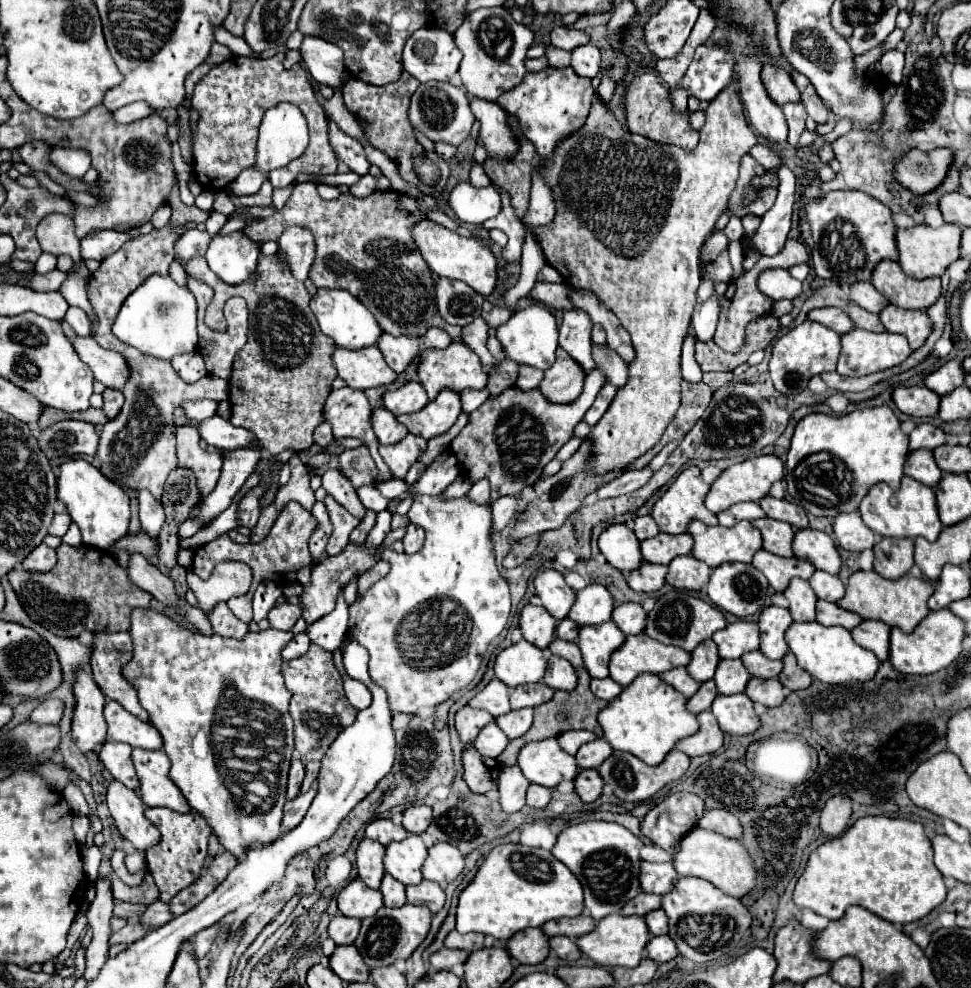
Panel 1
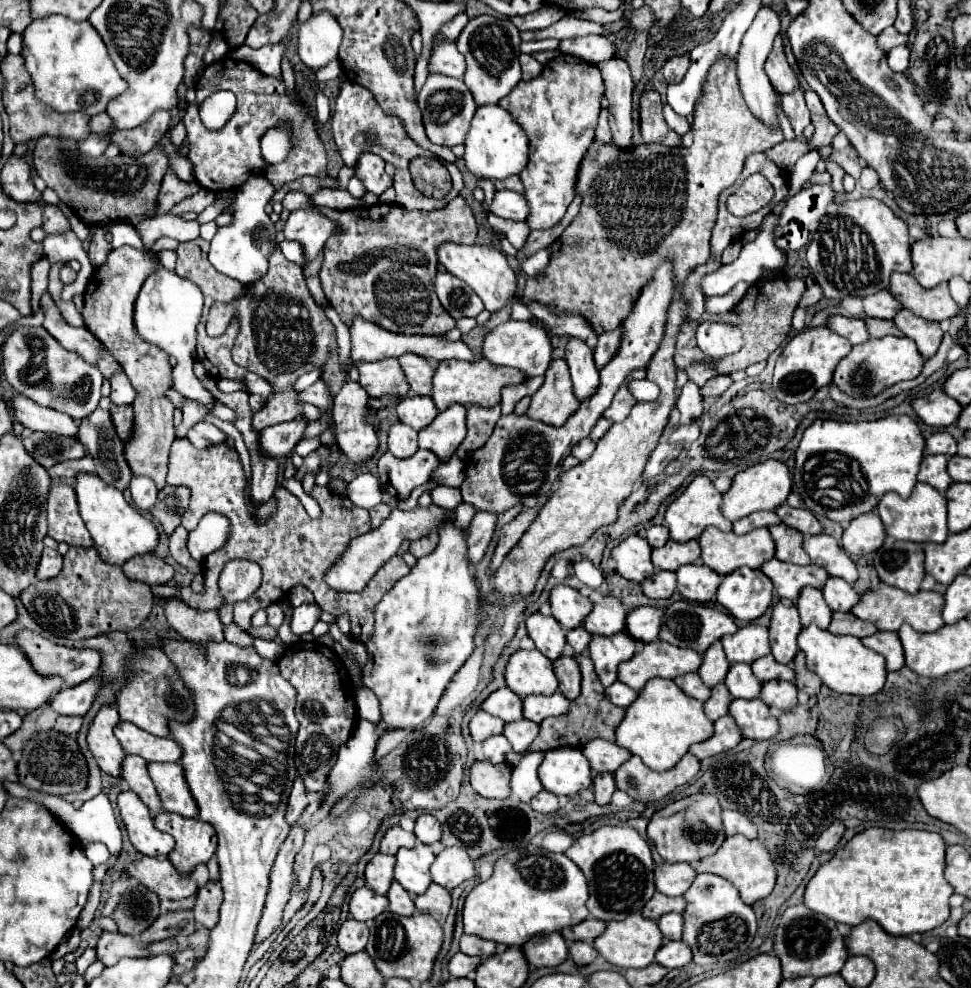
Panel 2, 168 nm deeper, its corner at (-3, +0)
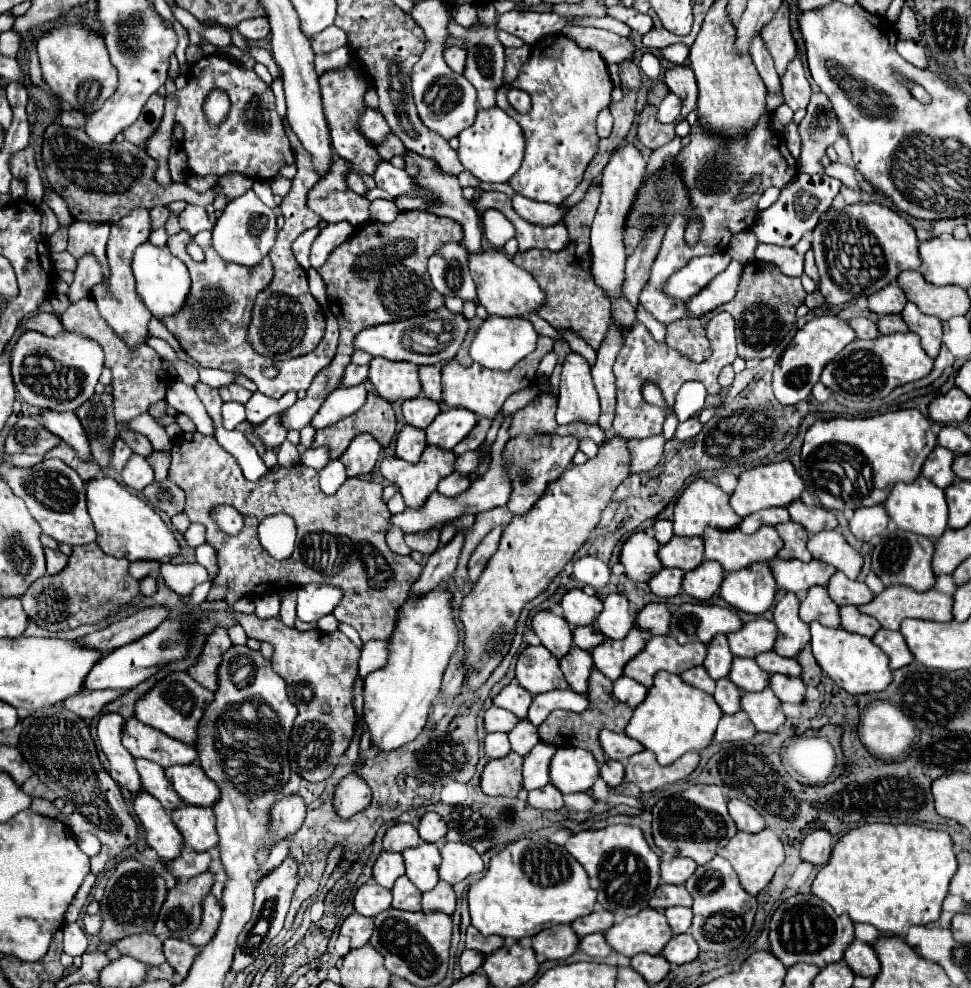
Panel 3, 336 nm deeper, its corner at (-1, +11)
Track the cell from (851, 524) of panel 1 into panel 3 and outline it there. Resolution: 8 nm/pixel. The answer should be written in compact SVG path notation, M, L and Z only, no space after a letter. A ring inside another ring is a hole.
M871 506L871 508L855 510L853 518L849 520L849 526L855 538L863 542L871 542L873 538L881 536L887 530L887 522L889 522L889 516L883 510L883 506Z

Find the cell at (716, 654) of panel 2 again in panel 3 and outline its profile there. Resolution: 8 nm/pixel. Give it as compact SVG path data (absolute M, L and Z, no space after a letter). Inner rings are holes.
M725 634L715 636L715 640L711 640L711 644L707 648L709 648L709 654L707 654L703 666L707 668L709 676L713 680L729 676L733 656L731 656L731 650L729 650L729 644L727 644L727 636Z

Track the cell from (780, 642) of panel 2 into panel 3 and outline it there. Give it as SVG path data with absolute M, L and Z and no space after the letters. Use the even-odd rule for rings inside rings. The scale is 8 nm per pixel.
M785 592L773 612L773 622L779 628L775 652L785 658L795 658L805 644L809 644L809 626L799 618L799 600L795 594Z

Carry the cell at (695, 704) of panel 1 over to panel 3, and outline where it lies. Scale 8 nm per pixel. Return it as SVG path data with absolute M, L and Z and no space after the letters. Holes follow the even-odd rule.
M729 678L717 680L717 690L713 696L725 714L735 714L741 710L741 690Z

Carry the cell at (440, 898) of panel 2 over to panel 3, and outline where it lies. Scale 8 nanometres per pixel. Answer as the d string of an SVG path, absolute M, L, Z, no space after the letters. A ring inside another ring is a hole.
M439 882L433 890L423 894L423 912L455 912L455 892L447 882Z

